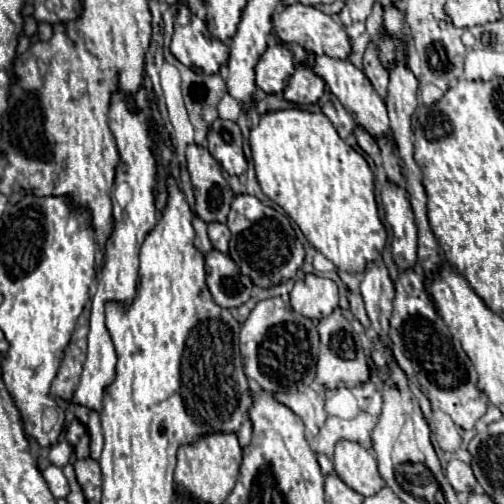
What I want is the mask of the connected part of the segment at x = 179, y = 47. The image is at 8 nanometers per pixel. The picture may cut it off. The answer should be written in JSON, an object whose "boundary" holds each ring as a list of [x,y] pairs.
{"boundary":[[[188,4],[178,6],[170,50],[184,66],[204,74],[214,74],[228,58],[228,48],[212,38],[206,22],[198,18]]]}

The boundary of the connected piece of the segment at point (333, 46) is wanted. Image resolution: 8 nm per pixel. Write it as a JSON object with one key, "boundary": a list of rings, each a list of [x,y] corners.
{"boundary":[[[292,4],[286,6],[282,12],[274,14],[272,18],[272,34],[284,42],[284,44],[300,44],[306,52],[316,54],[316,56],[332,56],[332,58],[348,58],[350,54],[350,38],[344,32],[344,26],[340,22],[334,22],[332,16],[320,12],[314,6],[304,6],[304,4]]]}

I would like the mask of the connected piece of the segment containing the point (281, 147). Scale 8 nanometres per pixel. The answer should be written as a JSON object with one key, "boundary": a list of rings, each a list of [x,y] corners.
{"boundary":[[[300,108],[264,112],[258,126],[250,132],[250,148],[262,192],[298,224],[306,240],[332,260],[338,270],[362,272],[362,266],[366,266],[370,258],[380,258],[386,244],[386,230],[378,218],[374,174],[364,156],[338,136],[322,112],[306,112]]]}

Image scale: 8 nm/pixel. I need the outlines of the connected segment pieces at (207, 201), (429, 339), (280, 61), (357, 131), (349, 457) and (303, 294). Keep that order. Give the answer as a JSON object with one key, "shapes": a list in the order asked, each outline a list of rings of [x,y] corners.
{"shapes":[[[[190,144],[186,148],[186,160],[196,196],[196,214],[206,224],[226,224],[234,192],[222,178],[222,166],[218,166],[212,154],[198,144]]],[[[408,270],[398,276],[388,336],[392,340],[392,352],[398,366],[412,382],[420,384],[420,390],[428,396],[432,406],[444,410],[460,428],[472,430],[486,414],[490,402],[478,388],[478,372],[474,364],[462,350],[460,342],[452,338],[424,288],[424,276],[416,270]]],[[[284,44],[268,46],[256,64],[256,86],[266,94],[282,94],[294,72],[292,54]]],[[[356,126],[354,128],[354,136],[356,136],[356,142],[358,142],[358,146],[368,154],[368,156],[376,156],[380,150],[378,150],[378,144],[376,144],[376,140],[362,128],[362,126]]],[[[338,440],[332,462],[340,480],[362,496],[376,494],[386,484],[378,474],[378,462],[374,454],[358,442]]],[[[306,274],[304,280],[294,284],[290,292],[290,304],[294,312],[312,320],[322,320],[338,306],[338,288],[328,278]]]]}

